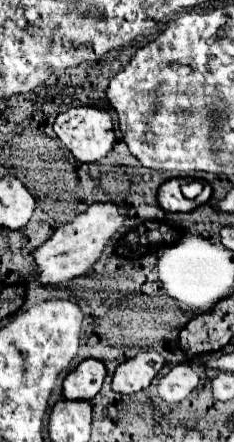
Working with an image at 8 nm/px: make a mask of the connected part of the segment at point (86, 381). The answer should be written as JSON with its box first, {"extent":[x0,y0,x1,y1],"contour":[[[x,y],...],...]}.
{"extent":[63,358,107,400],"contour":[[[97,358],[83,360],[63,382],[63,396],[69,400],[91,400],[107,376],[105,364]]]}

